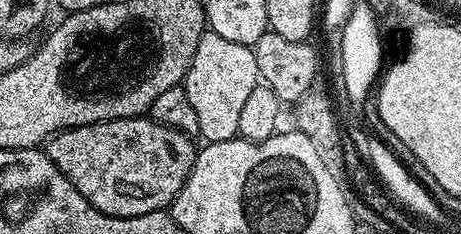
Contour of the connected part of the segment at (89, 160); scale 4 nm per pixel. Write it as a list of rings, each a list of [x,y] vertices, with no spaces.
[[[148,116],[102,120],[58,132],[46,144],[47,156],[80,194],[112,217],[139,217],[173,204],[190,177],[197,145],[187,133],[156,123]]]

